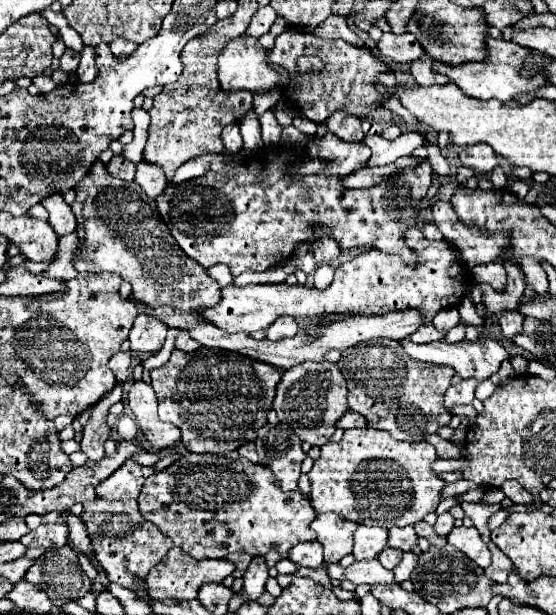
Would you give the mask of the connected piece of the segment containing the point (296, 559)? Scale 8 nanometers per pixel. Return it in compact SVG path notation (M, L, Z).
M318 541L298 543L290 549L288 559L300 567L322 567L322 545Z

